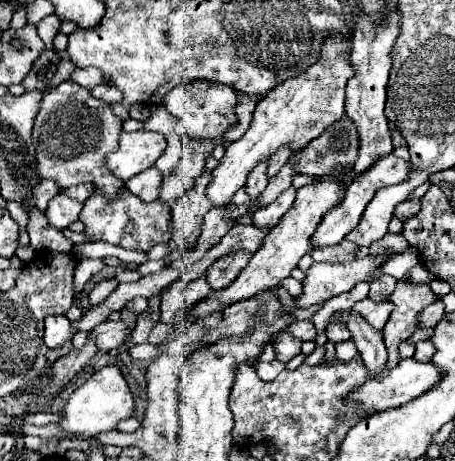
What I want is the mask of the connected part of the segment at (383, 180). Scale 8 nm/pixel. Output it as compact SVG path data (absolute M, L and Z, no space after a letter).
M388 154L388 156L380 158L370 170L366 170L366 172L360 174L360 176L356 176L356 178L348 184L348 192L344 192L344 200L342 200L336 208L332 208L330 212L326 212L324 220L318 224L316 232L312 234L312 250L338 244L352 228L358 226L360 216L362 216L362 212L366 210L368 202L374 198L376 190L380 190L380 188L384 188L384 186L390 186L390 184L402 184L404 180L408 180L408 160L396 158L394 154Z

